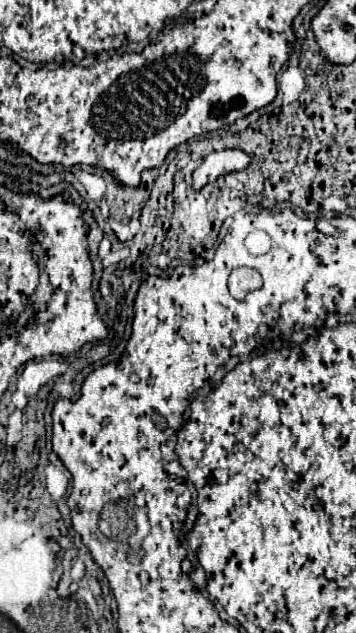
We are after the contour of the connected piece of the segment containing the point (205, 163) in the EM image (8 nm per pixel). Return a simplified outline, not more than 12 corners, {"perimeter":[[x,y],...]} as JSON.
{"perimeter":[[239,149],[209,153],[193,171],[191,187],[201,189],[217,177],[251,163]]}

